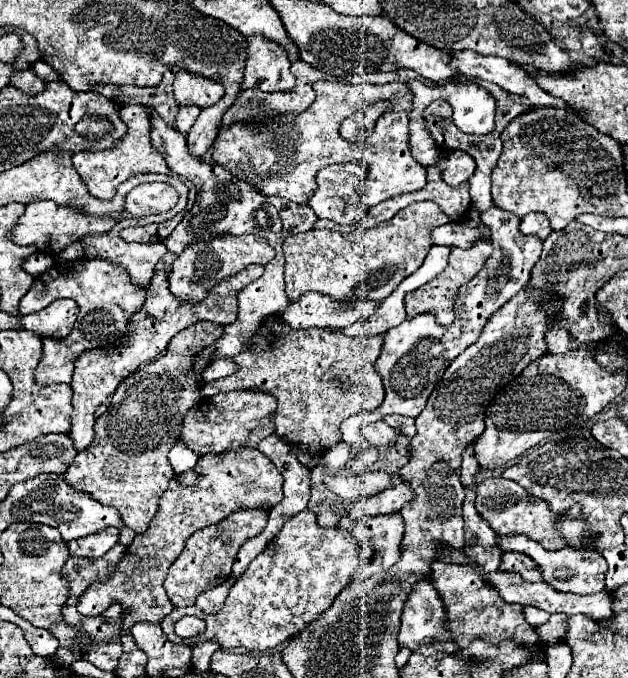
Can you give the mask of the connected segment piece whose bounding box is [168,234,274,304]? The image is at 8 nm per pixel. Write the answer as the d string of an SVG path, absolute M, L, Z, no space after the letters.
M246 234L246 236L220 236L214 238L210 242L196 242L190 244L172 264L170 270L170 290L174 296L182 298L184 302L200 302L206 298L206 294L212 290L212 286L216 286L220 280L236 274L238 270L244 270L244 266L248 264L262 264L266 266L270 260L274 258L274 250L272 246L264 240L258 238L254 234Z

